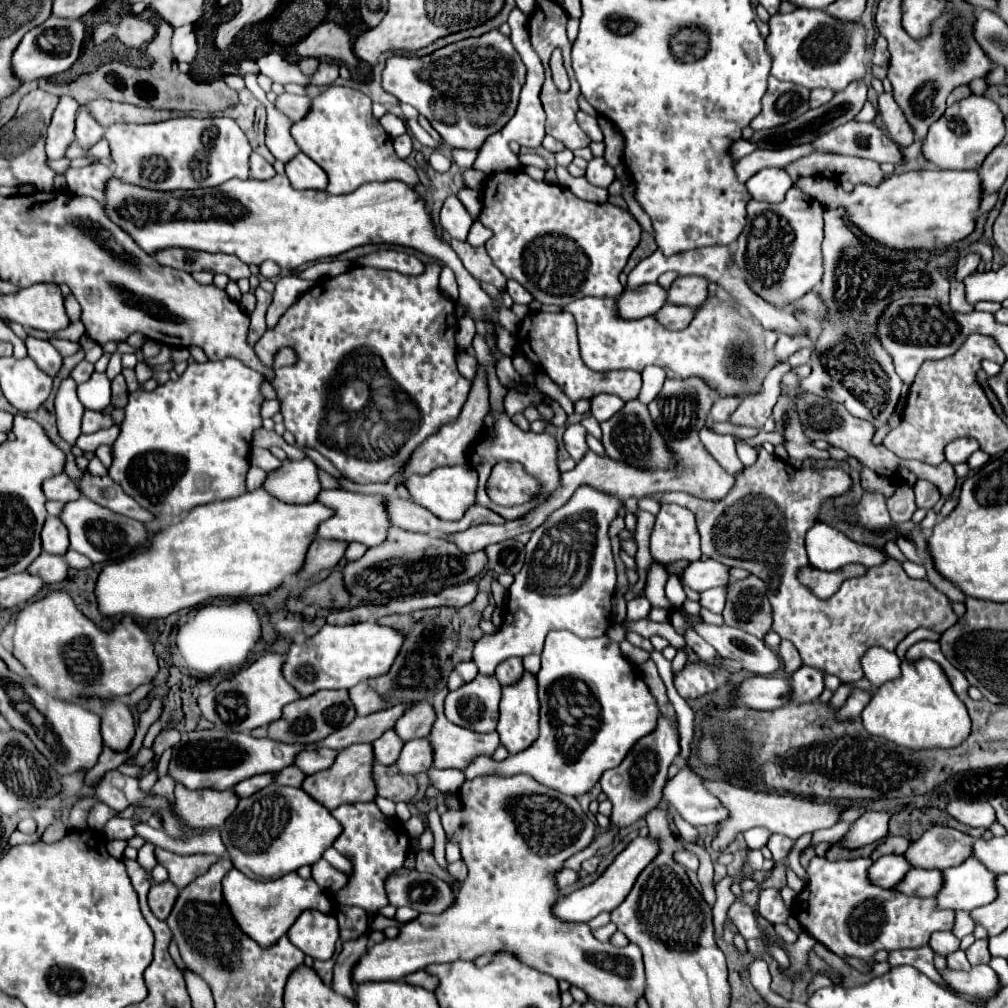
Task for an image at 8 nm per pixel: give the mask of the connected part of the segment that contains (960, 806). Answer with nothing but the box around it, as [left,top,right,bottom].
[946,798,996,828]

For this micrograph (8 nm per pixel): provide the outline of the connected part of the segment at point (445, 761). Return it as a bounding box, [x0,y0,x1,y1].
[430,688,500,770]

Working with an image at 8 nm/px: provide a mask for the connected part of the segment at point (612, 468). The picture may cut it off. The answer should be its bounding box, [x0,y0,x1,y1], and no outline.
[444,378,734,554]

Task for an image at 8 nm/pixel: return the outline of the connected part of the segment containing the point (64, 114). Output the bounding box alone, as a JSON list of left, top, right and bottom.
[46,96,80,160]

